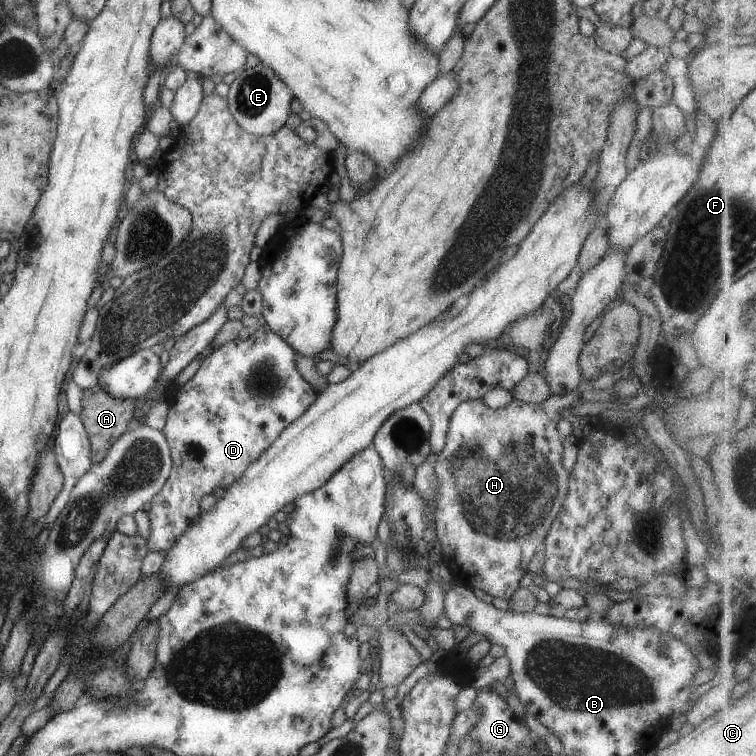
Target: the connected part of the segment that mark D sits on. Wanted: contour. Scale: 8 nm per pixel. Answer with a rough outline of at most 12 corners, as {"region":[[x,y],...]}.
{"region":[[268,325],[180,386],[146,508],[167,550],[316,400]]}

